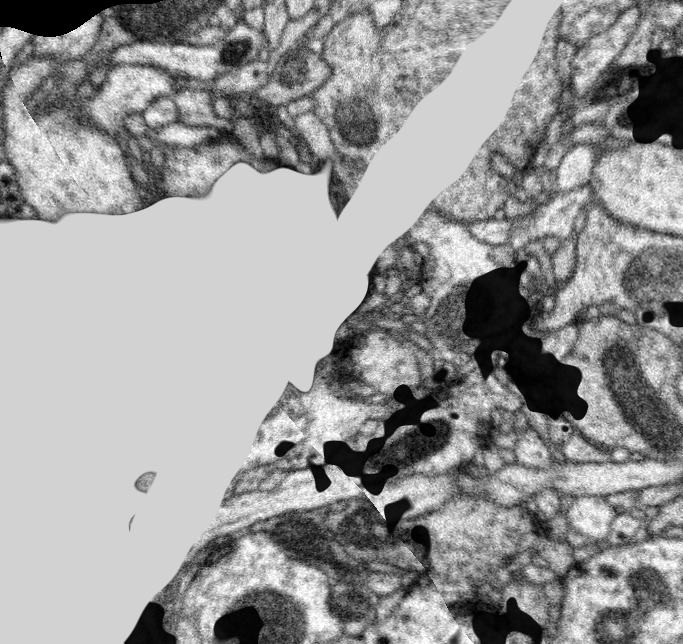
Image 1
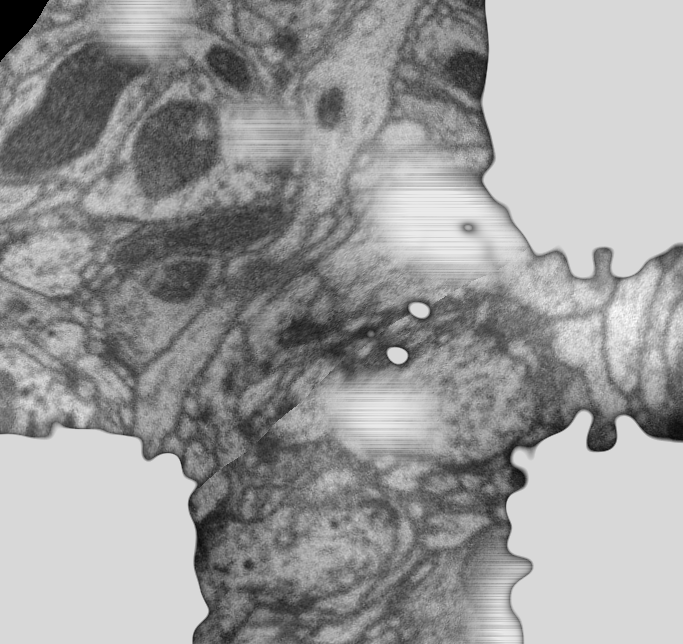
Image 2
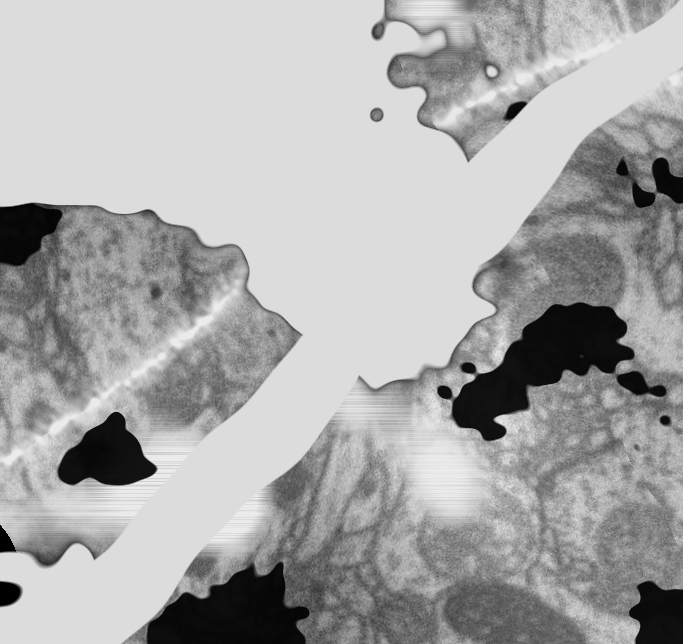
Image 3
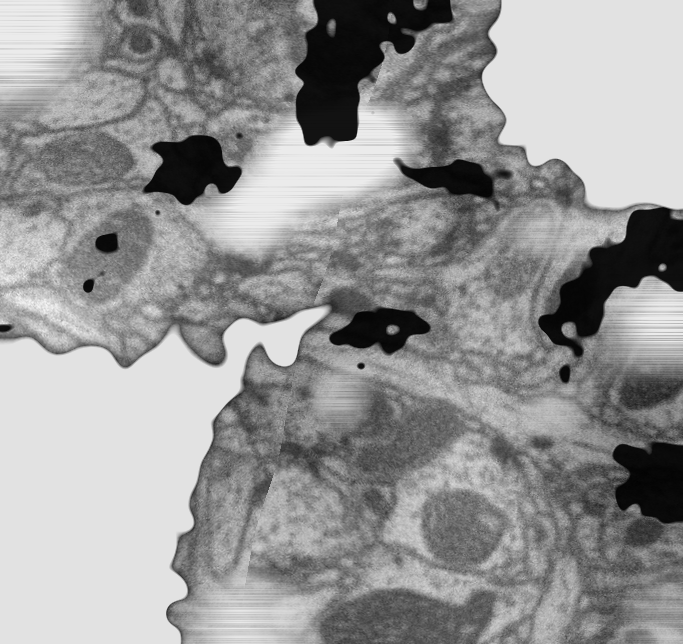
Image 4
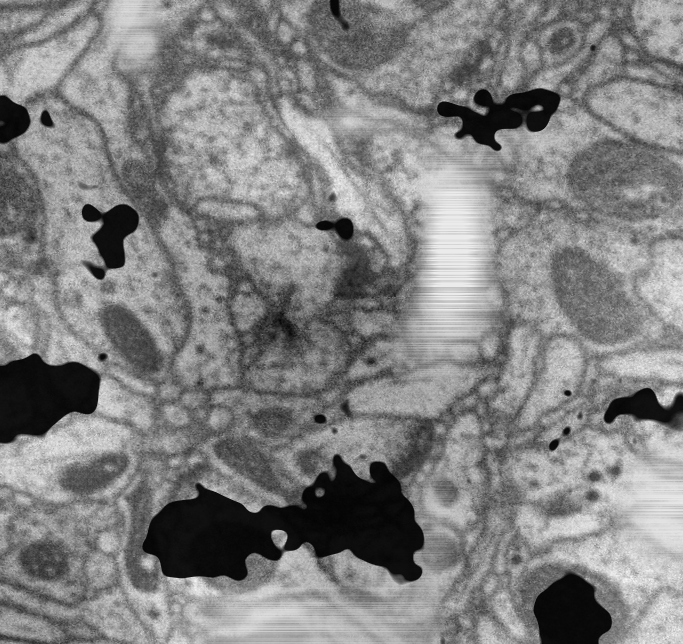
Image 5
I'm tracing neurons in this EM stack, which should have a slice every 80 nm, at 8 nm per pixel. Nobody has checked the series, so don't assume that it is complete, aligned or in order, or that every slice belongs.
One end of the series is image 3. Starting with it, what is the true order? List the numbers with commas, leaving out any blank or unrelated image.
3, 1, 4, 2, 5

